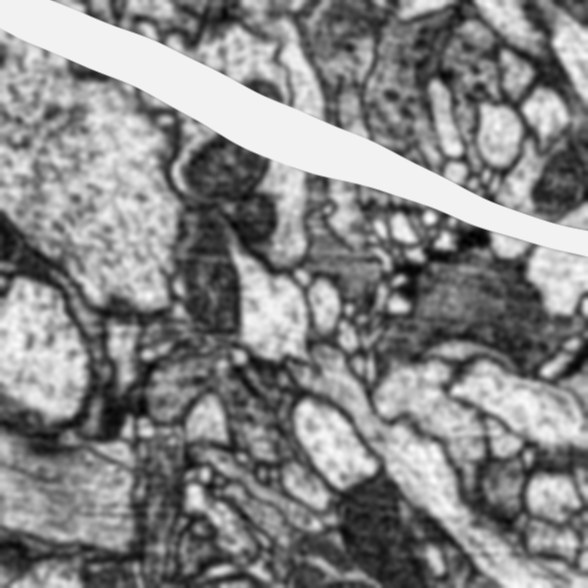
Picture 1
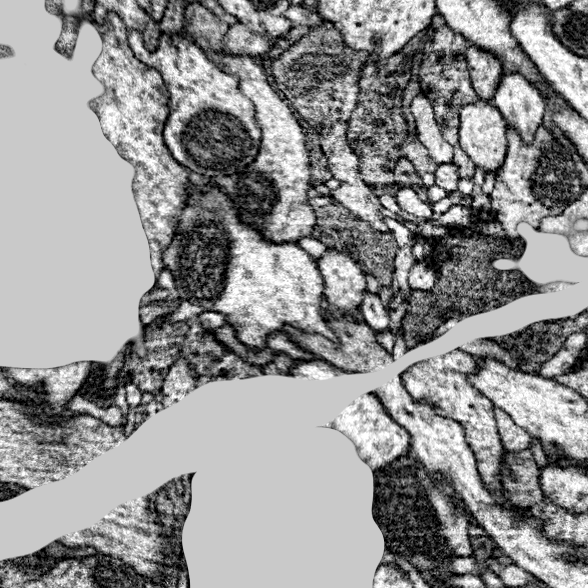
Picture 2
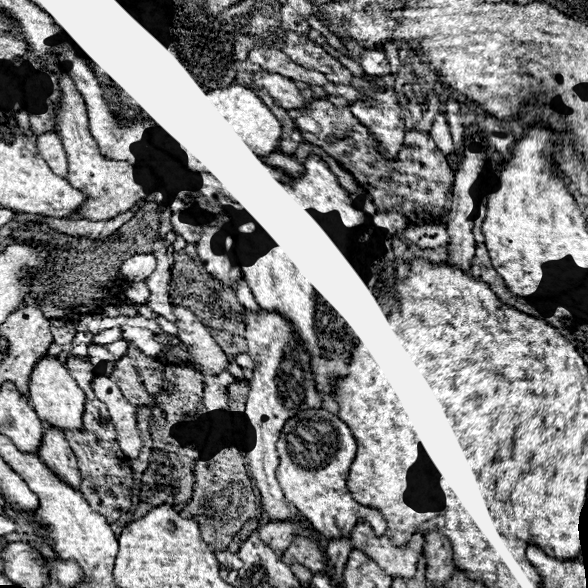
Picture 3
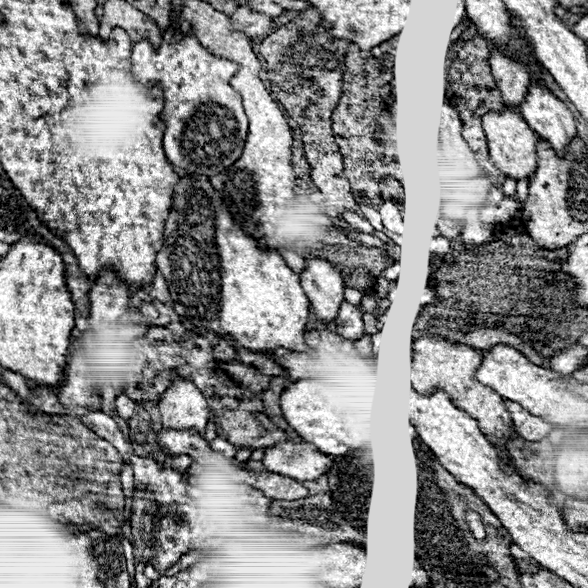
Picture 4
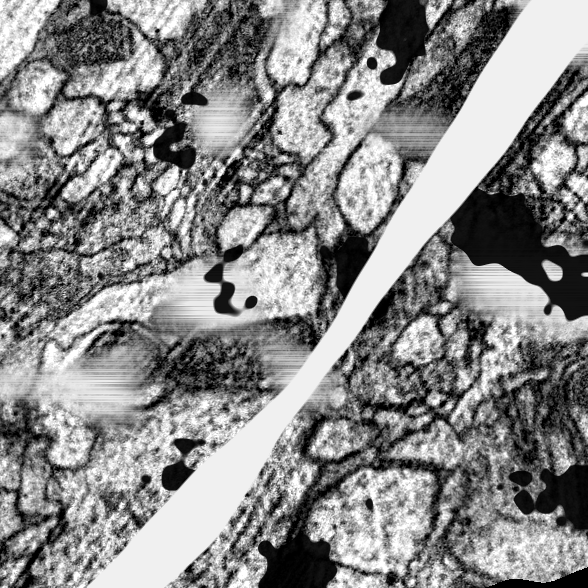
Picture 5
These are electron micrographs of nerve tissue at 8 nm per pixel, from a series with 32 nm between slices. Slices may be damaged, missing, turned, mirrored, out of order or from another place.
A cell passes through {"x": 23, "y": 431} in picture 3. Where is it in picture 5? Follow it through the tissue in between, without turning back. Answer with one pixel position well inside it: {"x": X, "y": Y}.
{"x": 36, "y": 86}

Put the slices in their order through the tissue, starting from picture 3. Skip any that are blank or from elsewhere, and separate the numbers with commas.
3, 2, 1, 4, 5

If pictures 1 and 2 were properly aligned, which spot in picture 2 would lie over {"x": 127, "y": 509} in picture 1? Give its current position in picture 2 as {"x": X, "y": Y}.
{"x": 139, "y": 522}

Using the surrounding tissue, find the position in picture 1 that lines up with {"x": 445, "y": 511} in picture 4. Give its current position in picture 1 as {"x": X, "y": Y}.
{"x": 407, "y": 550}

